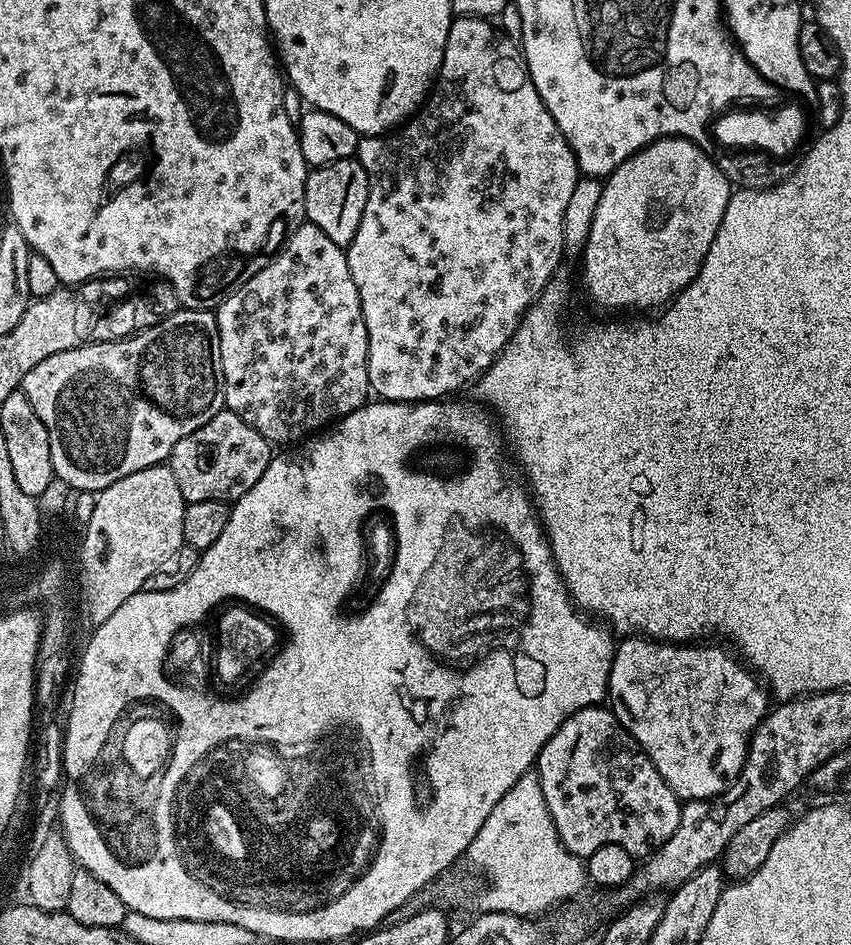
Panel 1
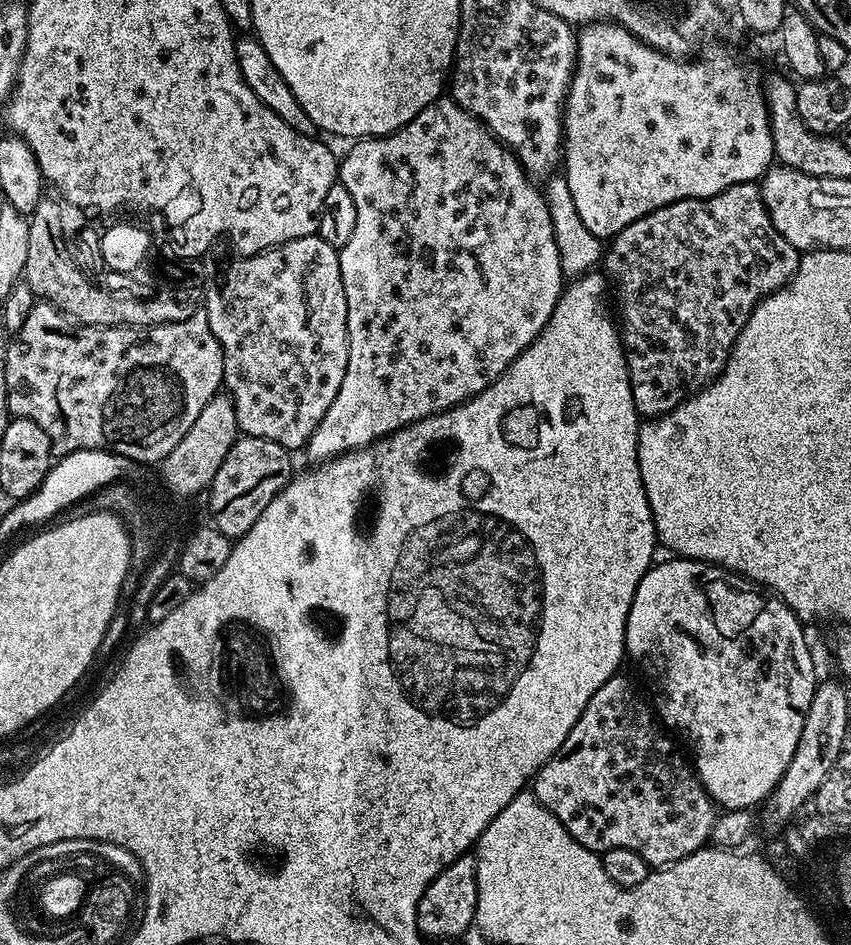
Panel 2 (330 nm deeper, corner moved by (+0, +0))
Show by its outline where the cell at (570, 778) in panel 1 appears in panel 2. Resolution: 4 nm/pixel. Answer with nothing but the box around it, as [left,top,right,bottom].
[534,675,718,870]

